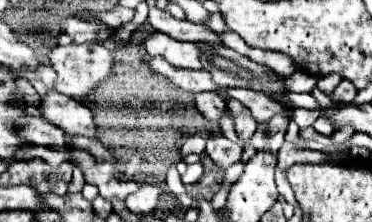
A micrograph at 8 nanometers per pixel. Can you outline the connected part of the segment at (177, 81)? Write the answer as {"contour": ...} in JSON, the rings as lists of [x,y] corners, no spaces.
{"contour":[[[142,49],[142,59],[152,67],[152,71],[156,71],[162,77],[170,79],[182,91],[192,91],[192,93],[200,93],[200,91],[226,91],[224,87],[218,87],[212,81],[210,73],[206,73],[206,71],[170,69],[170,65],[164,65],[164,61],[160,61],[160,57],[148,57],[148,53],[144,53],[144,49]]]}

